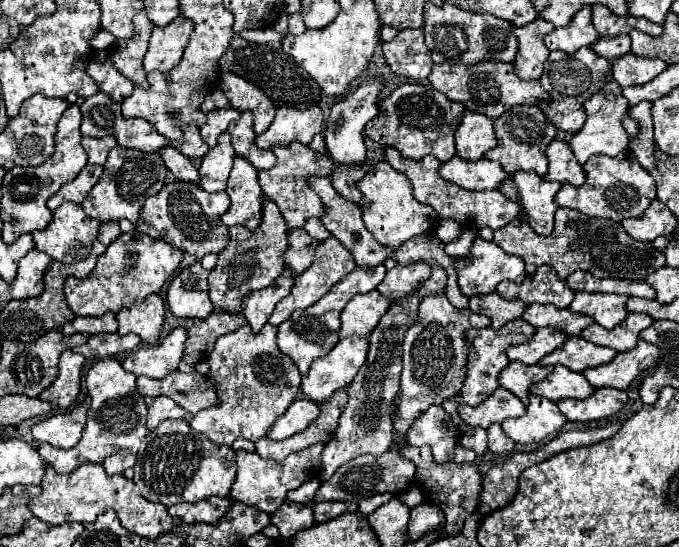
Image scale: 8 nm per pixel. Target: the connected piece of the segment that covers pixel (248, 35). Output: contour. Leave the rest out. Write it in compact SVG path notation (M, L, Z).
M269 28L267 30L245 30L241 36L249 42L255 42L255 44L269 44L269 42L281 40L281 36L275 30L269 30Z

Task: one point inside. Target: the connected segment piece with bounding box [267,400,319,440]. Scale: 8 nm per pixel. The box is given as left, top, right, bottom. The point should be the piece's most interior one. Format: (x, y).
(301, 413)

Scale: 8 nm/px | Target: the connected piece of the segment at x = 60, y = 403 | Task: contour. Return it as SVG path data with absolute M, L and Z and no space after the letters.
M65 350L59 358L59 376L49 388L39 394L39 398L51 402L57 408L69 408L79 394L83 362L85 358L81 354Z

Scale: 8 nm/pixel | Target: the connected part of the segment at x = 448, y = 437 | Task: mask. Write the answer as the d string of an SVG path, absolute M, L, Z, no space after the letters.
M433 404L413 420L413 424L409 426L403 438L411 446L429 444L433 450L433 458L437 462L449 462L453 460L455 434L457 434L457 428L449 420L443 406Z

